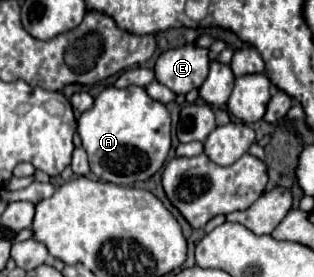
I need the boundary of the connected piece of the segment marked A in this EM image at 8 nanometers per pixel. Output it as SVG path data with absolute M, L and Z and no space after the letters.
M105 88L91 110L79 118L79 136L89 154L91 172L105 182L133 186L157 174L171 148L171 116L165 104L147 96L145 88Z

